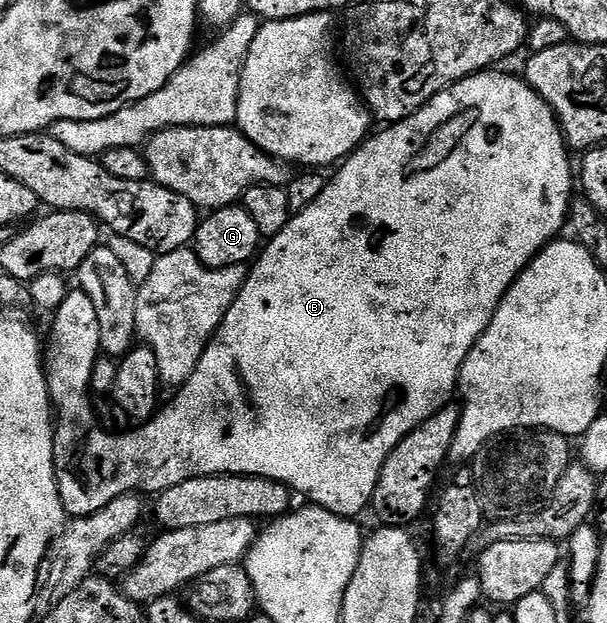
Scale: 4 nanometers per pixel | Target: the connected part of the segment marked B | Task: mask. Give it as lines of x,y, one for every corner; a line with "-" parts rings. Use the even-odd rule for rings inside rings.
487,69
467,79
459,79
407,119
383,126
379,135
374,133
363,139
335,170
339,171
327,178
324,193
320,193
308,209
291,214
282,232
273,236
267,247
265,244
261,248
236,301
232,301
224,321
200,357
200,365
196,365
184,386
177,388
175,395
178,396
147,423
130,429
134,431
127,435
106,433
92,409
87,393
96,361
100,359
100,321
96,321
96,309
88,293
81,289
67,290
62,304
52,312
54,324
50,327
50,344
44,347
46,384
50,406
56,416
54,472
67,516
91,515
104,509
118,495
142,491
161,493
172,489
172,485
180,485
180,481
202,479
205,475
255,475
271,479
289,487
291,492
307,495
313,506
347,517
358,517
365,507
367,510
371,506
376,481
380,469
384,469
384,461
388,461
388,453
392,453
408,433
451,402
450,394
455,394
460,369
484,329
488,329
500,301
517,281
518,274
563,234
568,223
572,196
576,191
576,171
572,163
570,167
572,152
566,145
562,124
521,74
509,75
498,70
502,69

